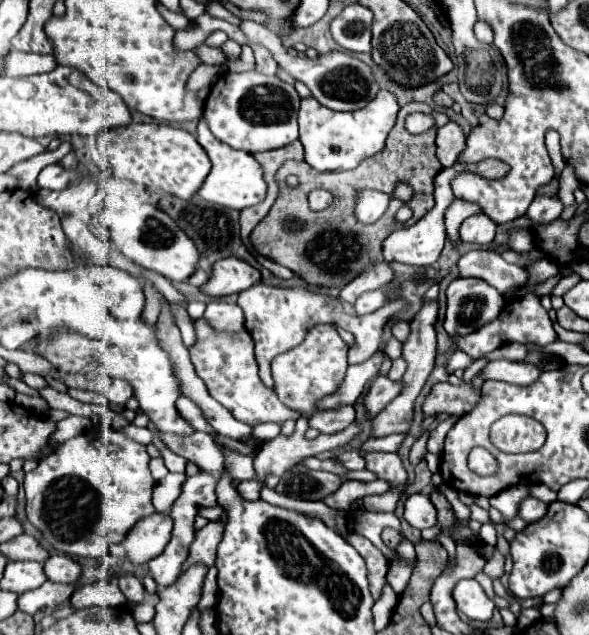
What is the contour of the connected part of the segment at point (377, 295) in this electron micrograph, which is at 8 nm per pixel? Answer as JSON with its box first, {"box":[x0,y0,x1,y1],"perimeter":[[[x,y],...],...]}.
{"box":[354,289,386,315],"perimeter":[[[376,289],[376,291],[368,291],[368,293],[360,295],[356,299],[356,303],[354,303],[354,309],[356,309],[356,315],[366,315],[366,313],[374,313],[384,303],[386,303],[384,291],[382,289]]]}

